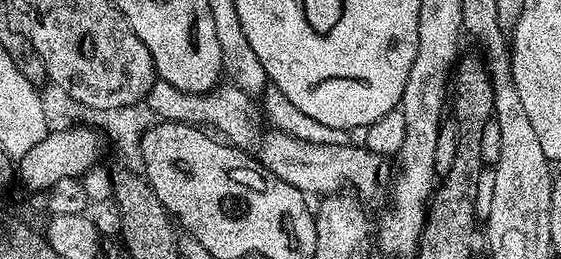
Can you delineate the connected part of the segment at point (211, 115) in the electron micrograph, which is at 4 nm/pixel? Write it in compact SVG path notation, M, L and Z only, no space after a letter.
M157 79L147 94L145 105L164 122L190 123L191 126L217 127L232 146L239 150L256 150L265 134L265 119L256 100L230 83L221 83L211 91L187 94L168 82Z

